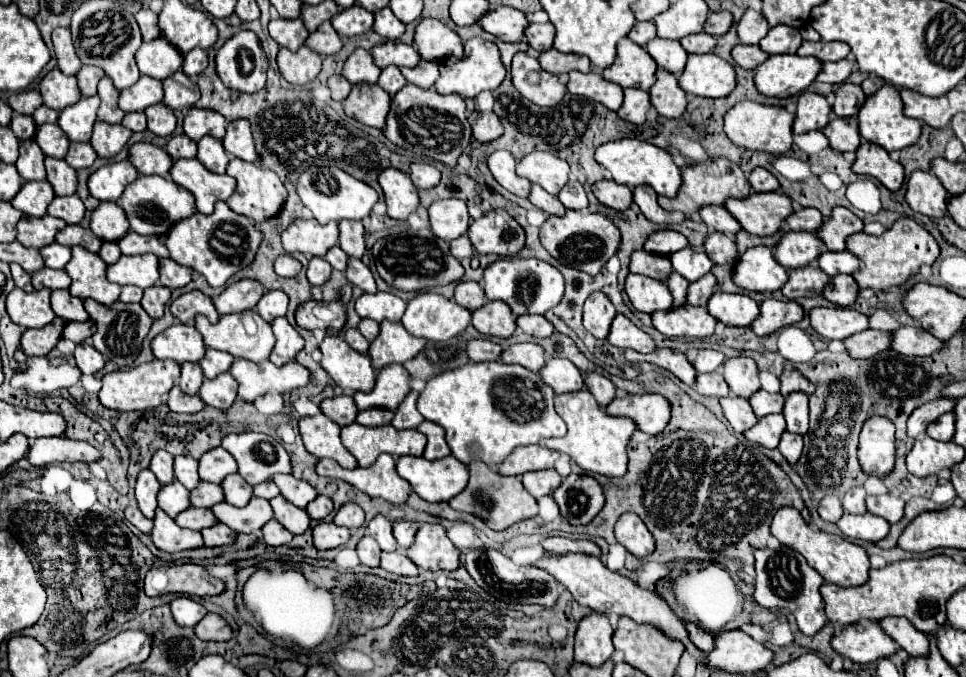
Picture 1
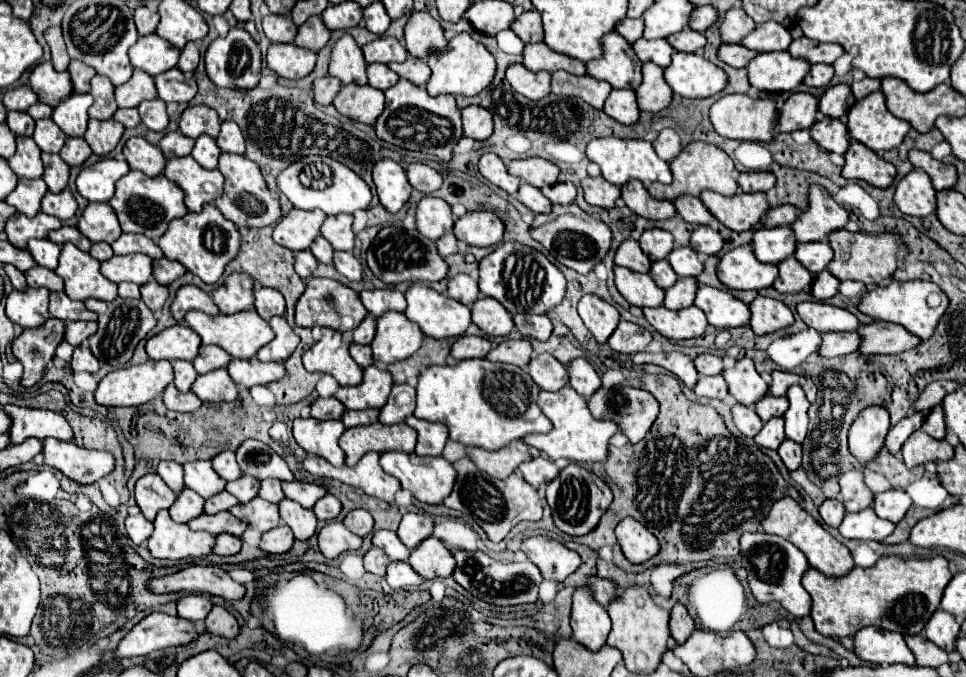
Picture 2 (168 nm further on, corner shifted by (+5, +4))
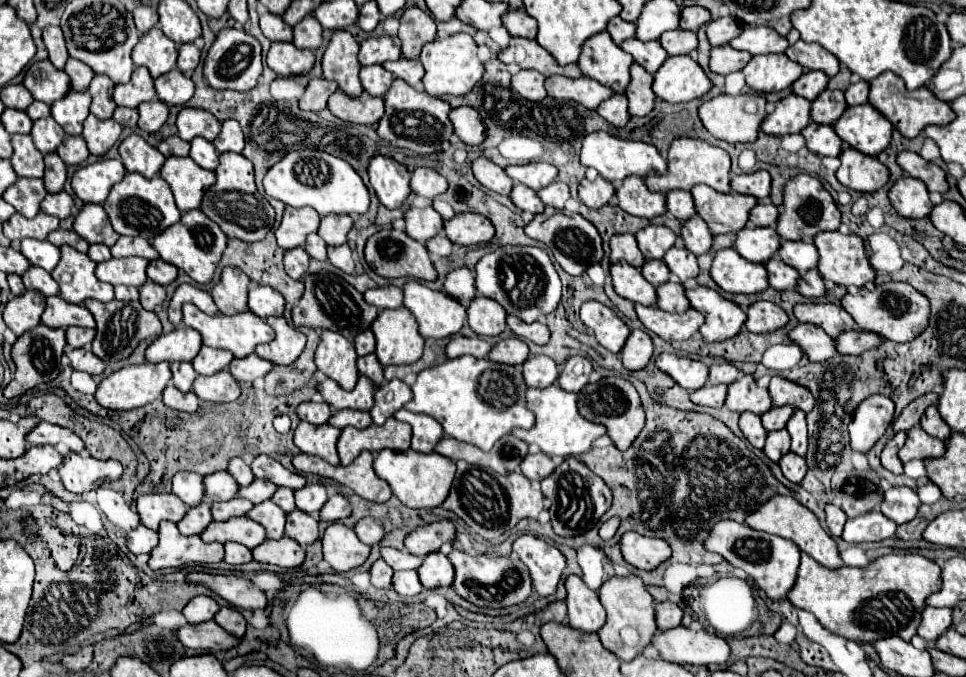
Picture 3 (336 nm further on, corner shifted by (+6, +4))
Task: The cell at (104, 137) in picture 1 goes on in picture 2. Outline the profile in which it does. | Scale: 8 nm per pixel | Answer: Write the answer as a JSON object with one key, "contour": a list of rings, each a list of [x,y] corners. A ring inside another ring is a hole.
{"contour":[[[112,118],[110,120],[90,120],[84,140],[90,144],[94,154],[104,156],[116,148],[122,132],[124,132],[124,126]]]}

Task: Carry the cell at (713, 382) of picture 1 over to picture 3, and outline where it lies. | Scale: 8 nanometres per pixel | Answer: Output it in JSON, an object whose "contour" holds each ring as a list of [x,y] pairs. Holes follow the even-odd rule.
{"contour":[[[707,384],[707,386],[691,392],[691,402],[699,404],[699,406],[723,408],[725,396],[727,396],[727,386],[725,384],[719,384],[719,386],[709,386]]]}

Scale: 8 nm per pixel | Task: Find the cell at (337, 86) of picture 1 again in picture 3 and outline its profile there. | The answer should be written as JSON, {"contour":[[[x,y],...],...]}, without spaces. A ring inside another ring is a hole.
{"contour":[[[313,78],[309,80],[305,94],[299,100],[299,108],[301,110],[309,110],[309,112],[319,112],[327,106],[327,98],[337,90],[335,82],[329,82],[325,78]]]}

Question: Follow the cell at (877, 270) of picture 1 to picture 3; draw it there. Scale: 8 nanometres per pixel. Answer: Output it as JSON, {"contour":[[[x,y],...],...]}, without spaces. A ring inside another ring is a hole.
{"contour":[[[819,232],[813,244],[819,252],[817,270],[823,280],[831,280],[845,288],[861,288],[867,282],[873,282],[875,272],[869,266],[861,236],[841,232]]]}

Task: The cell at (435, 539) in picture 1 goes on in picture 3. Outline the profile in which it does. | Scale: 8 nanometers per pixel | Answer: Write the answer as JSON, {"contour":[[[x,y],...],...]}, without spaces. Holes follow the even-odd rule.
{"contour":[[[433,552],[433,554],[425,556],[423,566],[419,568],[419,578],[425,588],[433,590],[433,588],[441,588],[441,586],[451,586],[455,574],[453,574],[453,566],[451,566],[449,558],[443,556],[441,552]]]}

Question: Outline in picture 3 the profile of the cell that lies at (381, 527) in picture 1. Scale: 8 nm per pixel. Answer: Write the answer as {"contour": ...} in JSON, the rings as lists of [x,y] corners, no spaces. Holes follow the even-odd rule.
{"contour":[[[381,546],[381,556],[393,570],[417,570],[419,564],[423,564],[423,558],[419,556],[411,556],[409,552],[401,552],[385,546]]]}

